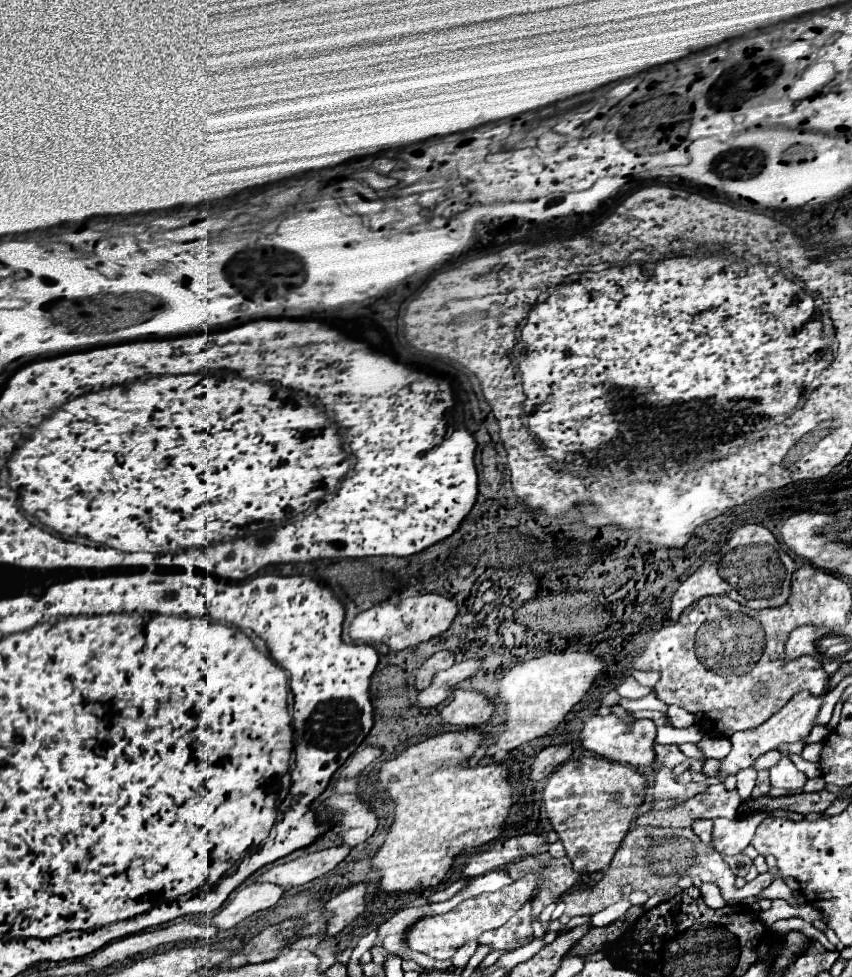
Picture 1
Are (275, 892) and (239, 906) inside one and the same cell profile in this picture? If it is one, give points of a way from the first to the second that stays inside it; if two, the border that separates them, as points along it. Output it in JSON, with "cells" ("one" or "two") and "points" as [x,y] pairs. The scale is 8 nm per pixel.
{"cells":"one","points":[[257,900]]}

